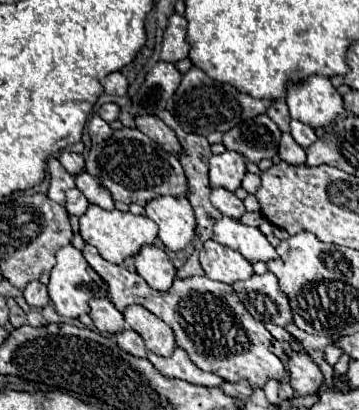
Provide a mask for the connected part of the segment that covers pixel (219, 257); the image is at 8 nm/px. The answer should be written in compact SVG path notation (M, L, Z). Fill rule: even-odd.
M216 241L204 243L200 251L200 263L206 271L206 277L222 283L236 283L254 275L252 263L248 263L248 259Z

